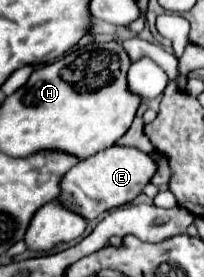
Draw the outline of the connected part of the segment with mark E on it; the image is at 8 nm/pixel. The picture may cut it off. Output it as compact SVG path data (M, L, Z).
M113 145L105 151L99 151L97 155L91 155L89 159L83 159L65 179L61 179L61 195L59 203L67 207L73 213L79 213L87 221L99 217L101 213L131 203L151 181L151 177L157 171L157 163L143 151L135 147L123 147Z

